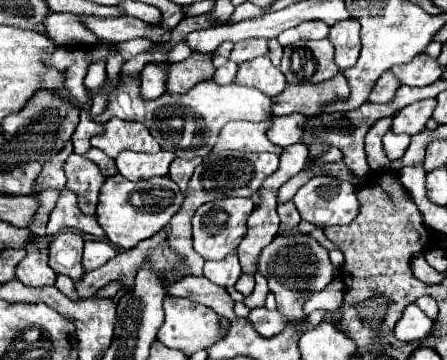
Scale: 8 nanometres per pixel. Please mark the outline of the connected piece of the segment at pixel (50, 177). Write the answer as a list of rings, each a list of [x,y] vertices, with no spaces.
[[[67,143],[67,147],[63,147],[63,151],[59,151],[59,155],[51,157],[51,161],[47,161],[43,165],[43,171],[39,173],[37,181],[35,181],[35,187],[37,191],[43,191],[43,189],[63,189],[65,187],[65,171],[63,171],[63,163],[65,159],[73,153],[73,147],[71,143]]]

